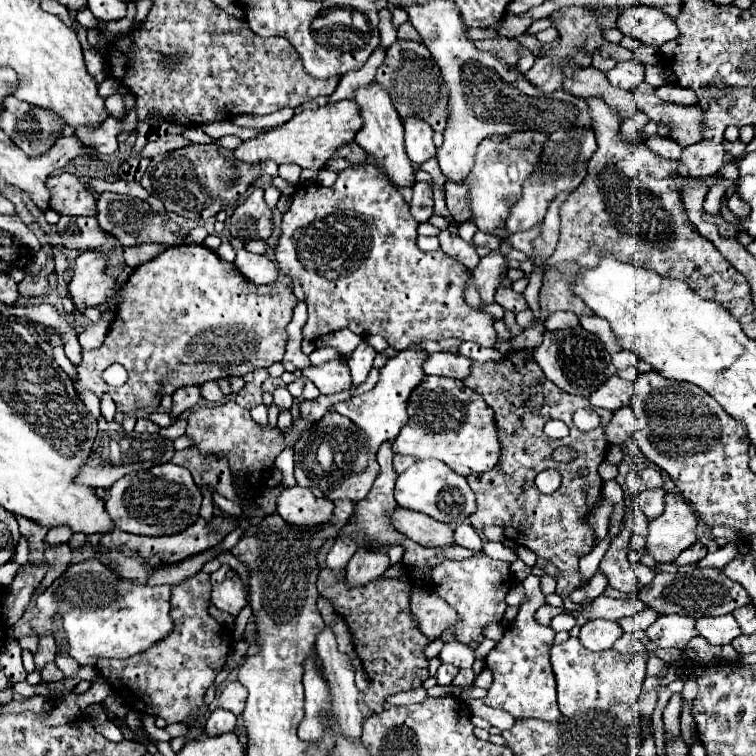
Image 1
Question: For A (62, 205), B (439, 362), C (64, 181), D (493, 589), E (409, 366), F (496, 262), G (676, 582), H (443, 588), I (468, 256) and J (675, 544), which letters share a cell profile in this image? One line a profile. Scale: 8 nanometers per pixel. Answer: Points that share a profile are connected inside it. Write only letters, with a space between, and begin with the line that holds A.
A C
B
D H
E
F
G
I
J

